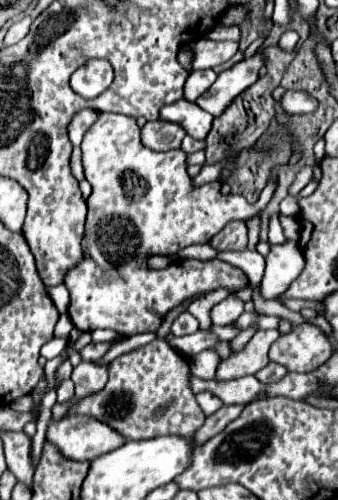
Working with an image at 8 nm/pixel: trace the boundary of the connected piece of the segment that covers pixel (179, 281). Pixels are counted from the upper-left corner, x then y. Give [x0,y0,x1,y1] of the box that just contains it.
[64,113,278,335]

